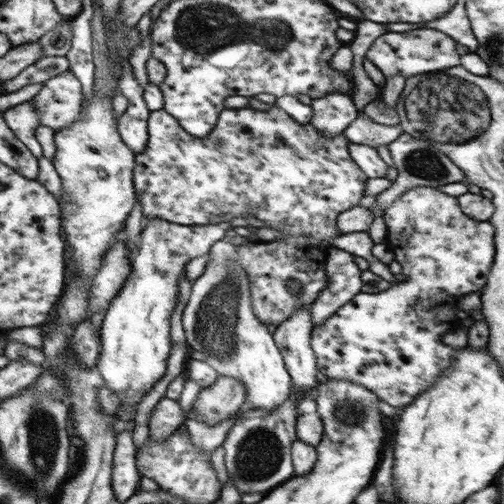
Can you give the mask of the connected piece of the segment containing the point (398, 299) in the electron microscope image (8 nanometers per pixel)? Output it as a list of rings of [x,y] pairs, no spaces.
[[[417,186],[405,190],[401,195],[396,197],[395,201],[391,202],[388,208],[385,208],[383,219],[389,232],[386,236],[386,244],[390,252],[394,252],[395,260],[401,265],[401,273],[406,276],[406,279],[400,282],[395,282],[390,285],[385,291],[377,292],[376,294],[368,294],[360,291],[350,302],[343,304],[324,324],[319,324],[314,327],[311,333],[311,348],[316,356],[316,370],[330,380],[350,380],[350,382],[361,384],[368,388],[368,391],[374,392],[380,401],[388,403],[390,406],[404,409],[406,406],[414,403],[414,399],[422,392],[426,392],[427,388],[432,388],[436,384],[436,379],[450,367],[452,363],[452,355],[456,353],[456,349],[452,346],[446,346],[442,342],[442,334],[456,330],[459,327],[456,312],[457,300],[460,296],[470,294],[481,290],[487,283],[493,260],[495,257],[495,226],[490,221],[478,221],[466,216],[462,212],[457,197],[450,196],[442,192],[438,187]]]

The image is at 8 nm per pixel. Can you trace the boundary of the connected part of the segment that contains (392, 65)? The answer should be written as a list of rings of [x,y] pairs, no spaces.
[[[421,28],[402,33],[388,31],[379,36],[368,49],[366,57],[375,64],[387,79],[399,74],[406,79],[415,74],[442,73],[447,68],[460,65],[461,55],[457,51],[457,42],[444,32]]]

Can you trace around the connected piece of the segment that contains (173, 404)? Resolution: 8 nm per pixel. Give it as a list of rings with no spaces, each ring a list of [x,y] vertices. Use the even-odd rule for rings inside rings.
[[[163,397],[149,418],[149,436],[157,442],[168,438],[182,424],[184,417],[179,402]]]

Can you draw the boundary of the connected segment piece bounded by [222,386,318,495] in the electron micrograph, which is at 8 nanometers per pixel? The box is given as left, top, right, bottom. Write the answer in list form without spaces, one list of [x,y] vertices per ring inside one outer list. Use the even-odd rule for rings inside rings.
[[[292,386],[290,395],[276,411],[262,411],[252,409],[242,412],[242,416],[233,424],[222,444],[224,460],[229,471],[229,479],[235,484],[238,492],[243,495],[248,492],[262,492],[266,494],[274,487],[288,481],[295,475],[291,446],[297,439],[297,418],[301,414],[302,402],[315,402],[318,398],[316,387],[313,391],[296,391]]]

